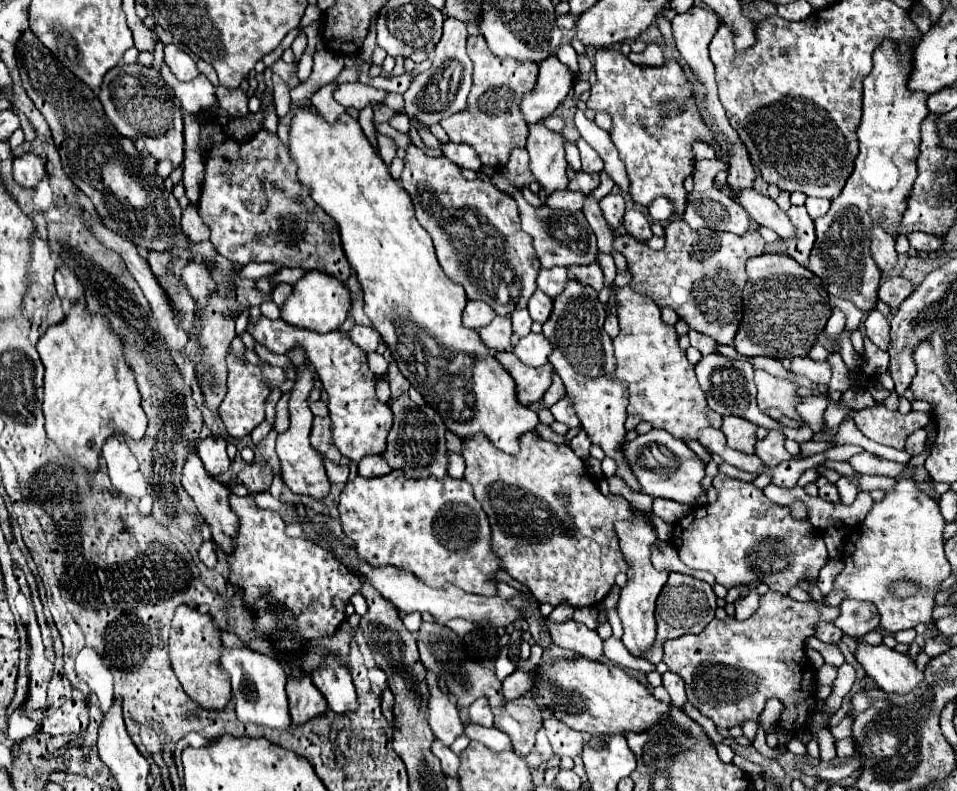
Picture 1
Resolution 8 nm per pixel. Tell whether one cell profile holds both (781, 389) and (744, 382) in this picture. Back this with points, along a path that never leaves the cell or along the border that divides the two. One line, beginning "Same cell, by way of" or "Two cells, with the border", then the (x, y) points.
Two cells, with the border (757, 370), (755, 371), (755, 383), (757, 388), (756, 398), (760, 410), (766, 413)

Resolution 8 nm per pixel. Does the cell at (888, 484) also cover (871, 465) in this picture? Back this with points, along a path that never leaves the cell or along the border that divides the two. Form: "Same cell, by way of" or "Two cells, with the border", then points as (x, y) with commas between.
Two cells, with the border (857, 474), (887, 476), (888, 478), (897, 479)

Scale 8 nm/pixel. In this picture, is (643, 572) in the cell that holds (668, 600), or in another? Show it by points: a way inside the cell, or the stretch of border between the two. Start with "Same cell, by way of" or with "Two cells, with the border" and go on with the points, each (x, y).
Two cells, with the border (647, 659), (647, 655), (651, 653), (657, 636), (655, 603), (657, 603), (658, 596), (667, 582), (669, 573)

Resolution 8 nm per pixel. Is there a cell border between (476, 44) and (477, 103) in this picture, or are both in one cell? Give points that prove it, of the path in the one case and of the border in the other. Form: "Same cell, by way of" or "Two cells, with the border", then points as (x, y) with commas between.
Same cell, by way of (476, 93)

